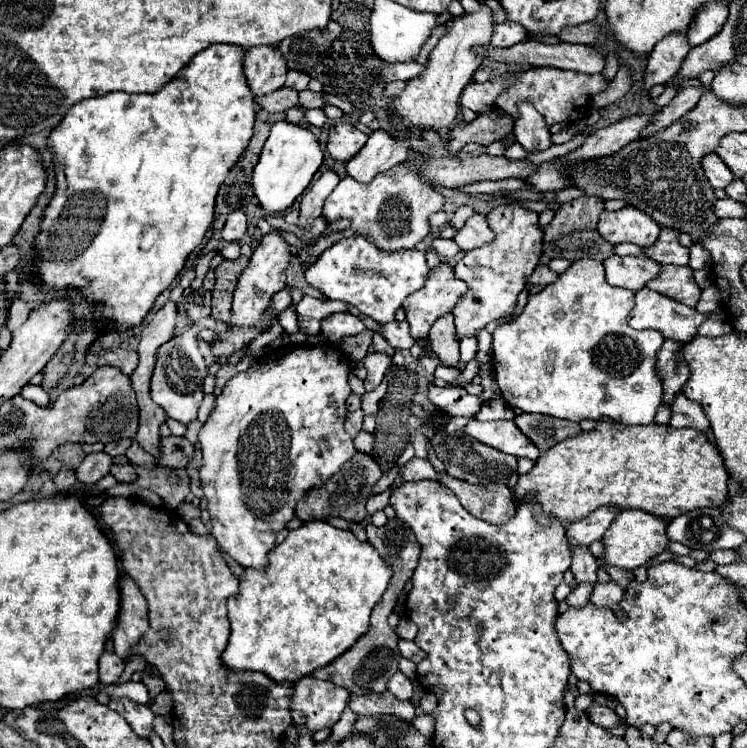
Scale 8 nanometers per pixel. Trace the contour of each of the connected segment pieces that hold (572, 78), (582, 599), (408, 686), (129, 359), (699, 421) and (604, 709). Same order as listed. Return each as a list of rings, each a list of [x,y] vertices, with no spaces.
[[[528,68],[528,70],[516,72],[514,84],[510,84],[496,98],[496,106],[516,120],[518,104],[530,102],[544,116],[544,122],[550,128],[552,124],[558,124],[558,122],[572,124],[574,120],[584,118],[586,114],[584,106],[588,104],[588,100],[606,88],[608,88],[608,82],[602,78],[602,74],[578,74],[570,70],[558,70],[558,68]]]
[[[578,584],[568,596],[566,596],[566,604],[572,606],[572,608],[582,608],[588,604],[588,598],[592,594],[592,588],[590,584]]]
[[[396,672],[392,678],[390,678],[390,682],[388,682],[388,686],[390,686],[390,692],[398,698],[398,700],[410,700],[413,696],[413,684],[408,676],[404,676],[402,672]]]
[[[116,348],[116,350],[108,350],[98,356],[98,366],[114,366],[124,374],[134,372],[136,364],[138,364],[138,354],[132,350]]]
[[[684,394],[676,396],[676,400],[672,404],[672,418],[670,418],[668,426],[672,426],[672,428],[694,428],[700,434],[706,434],[708,438],[712,438],[710,422],[708,422],[702,406],[688,400]]]
[[[592,702],[588,708],[586,708],[586,714],[590,718],[590,722],[594,722],[596,726],[602,726],[602,728],[614,728],[620,724],[620,718],[616,716],[616,712],[608,706],[600,706],[596,702]]]

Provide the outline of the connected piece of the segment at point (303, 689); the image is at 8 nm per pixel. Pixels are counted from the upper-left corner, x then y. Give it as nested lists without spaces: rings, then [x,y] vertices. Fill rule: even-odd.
[[[306,676],[294,684],[290,698],[292,722],[296,726],[304,726],[308,732],[332,728],[340,720],[348,698],[350,692],[344,688],[338,688],[336,684],[318,680],[314,676]]]

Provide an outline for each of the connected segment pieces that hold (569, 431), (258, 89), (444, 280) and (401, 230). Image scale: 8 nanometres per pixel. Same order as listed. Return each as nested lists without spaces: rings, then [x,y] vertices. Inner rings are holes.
[[[520,414],[514,418],[514,424],[520,428],[520,432],[524,432],[526,438],[530,438],[530,442],[540,452],[580,432],[580,426],[570,420],[558,420],[552,416],[538,416],[538,414]]]
[[[276,46],[250,48],[244,56],[244,74],[254,96],[266,96],[286,82],[286,62],[278,56]]]
[[[440,264],[438,268],[430,270],[424,288],[404,300],[402,308],[406,312],[406,322],[410,324],[410,336],[414,336],[414,340],[426,340],[434,320],[446,312],[452,312],[454,300],[466,292],[466,284],[454,280],[452,272],[454,270],[450,266]]]
[[[408,162],[390,168],[382,176],[376,176],[370,184],[358,184],[346,176],[326,198],[324,202],[324,218],[332,224],[340,218],[348,218],[352,228],[362,232],[368,240],[374,240],[378,248],[392,252],[404,248],[416,248],[420,240],[430,234],[428,216],[432,212],[442,210],[444,196],[436,194],[434,188],[418,176],[418,168],[410,168]]]

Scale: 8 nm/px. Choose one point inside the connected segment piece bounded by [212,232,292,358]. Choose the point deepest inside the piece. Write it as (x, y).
(266, 274)

